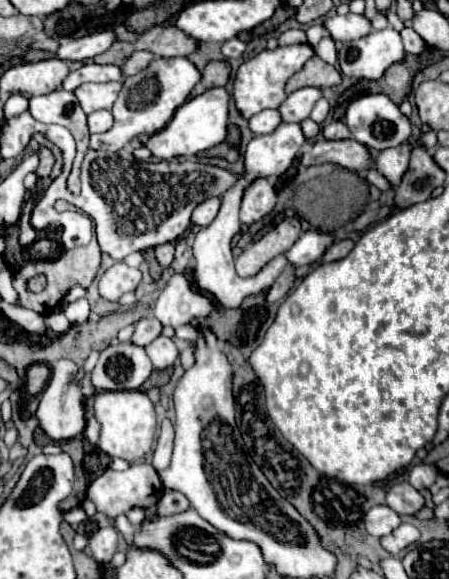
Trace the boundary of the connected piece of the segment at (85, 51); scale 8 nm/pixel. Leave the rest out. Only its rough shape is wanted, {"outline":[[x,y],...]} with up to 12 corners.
{"outline":[[115,31],[61,37],[57,57],[93,59],[115,41]]}

